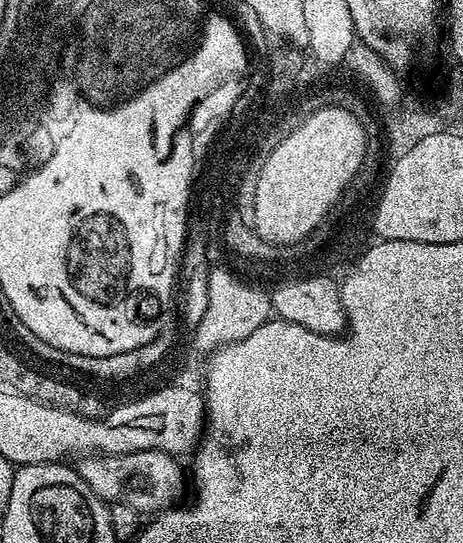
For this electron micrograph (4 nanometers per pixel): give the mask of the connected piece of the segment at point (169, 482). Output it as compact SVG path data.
M138 450L113 456L88 454L79 461L78 471L92 495L113 505L125 504L136 512L155 514L173 507L184 492L184 484L186 488L185 469L183 472L176 460L179 459L173 453L158 450Z

